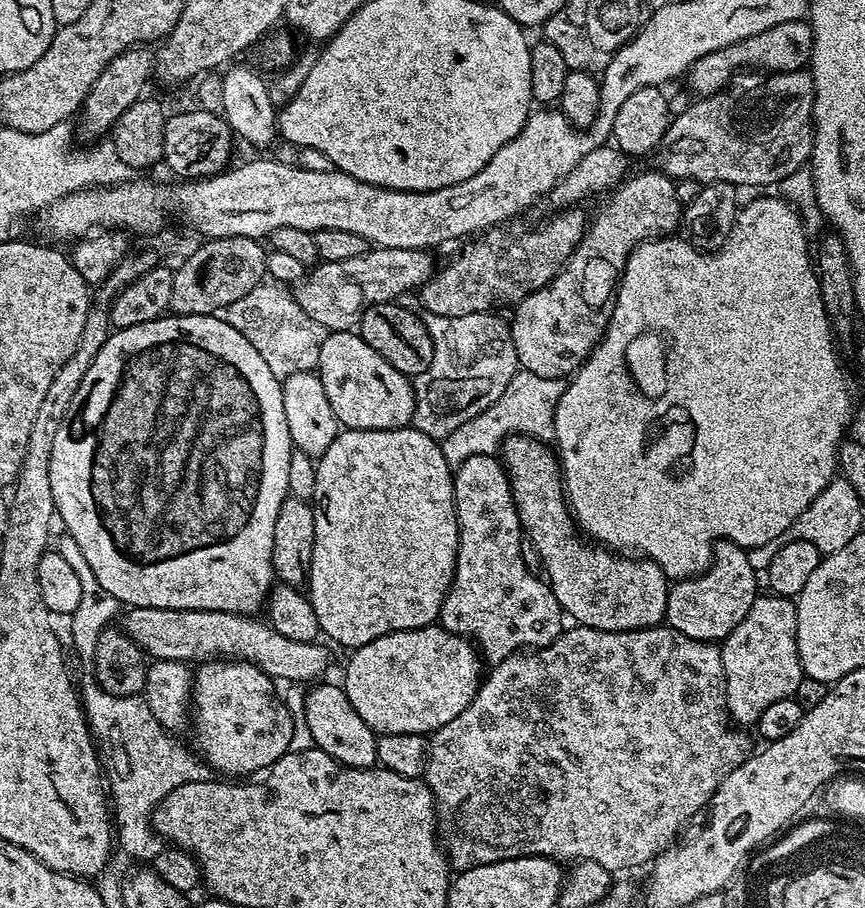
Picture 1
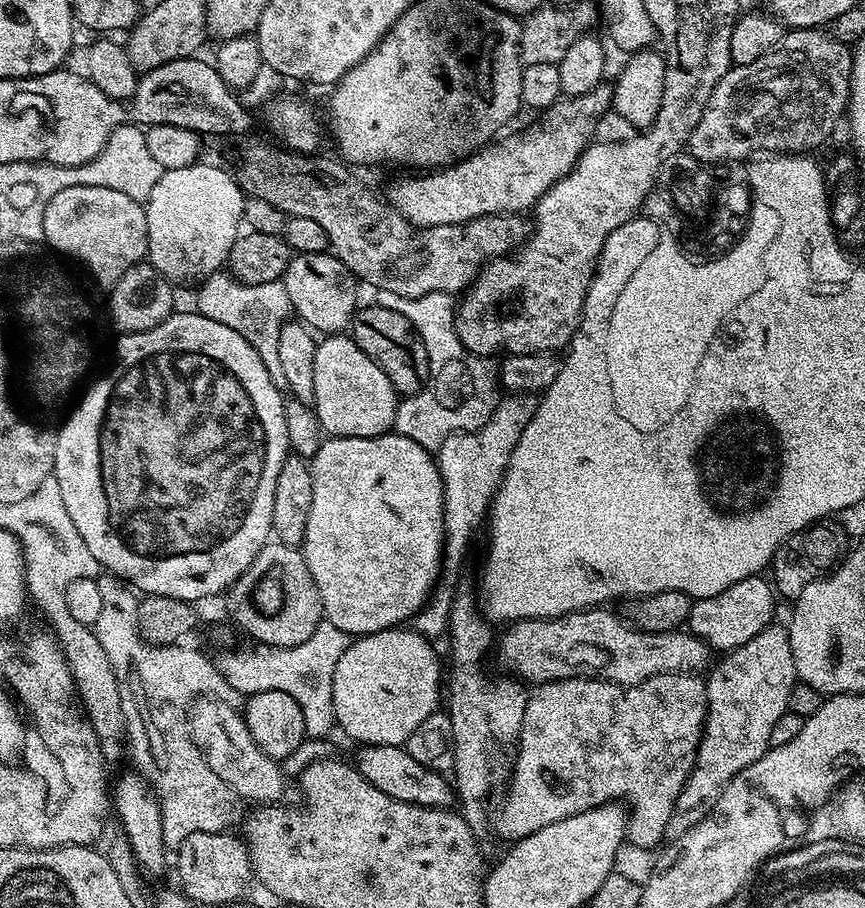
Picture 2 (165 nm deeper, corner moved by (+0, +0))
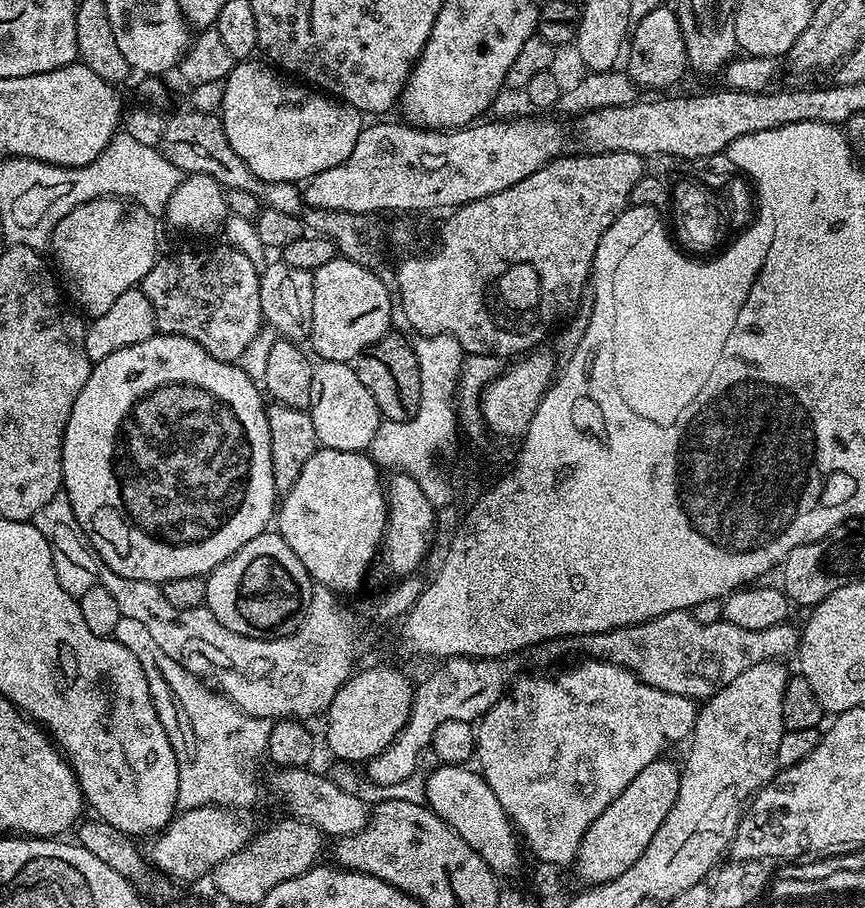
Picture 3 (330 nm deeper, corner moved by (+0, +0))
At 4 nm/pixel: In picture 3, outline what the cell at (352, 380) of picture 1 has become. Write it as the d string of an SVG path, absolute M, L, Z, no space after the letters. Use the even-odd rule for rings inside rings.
M320 360L312 369L311 413L317 445L330 450L362 452L371 449L381 422L374 394L362 386L355 367L343 360Z

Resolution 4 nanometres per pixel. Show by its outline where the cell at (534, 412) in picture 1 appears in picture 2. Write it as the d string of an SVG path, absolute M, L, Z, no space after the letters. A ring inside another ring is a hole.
M501 399L497 403L494 414L482 427L475 432L455 432L438 450L438 467L444 483L444 558L440 579L428 596L432 604L432 633L428 639L433 642L447 633L452 599L458 595L456 583L460 580L460 567L468 556L472 535L479 524L481 527L508 469L510 454L518 446L518 438L522 438L522 430L526 430L534 411L533 405L524 401L527 399L508 399L512 400Z

